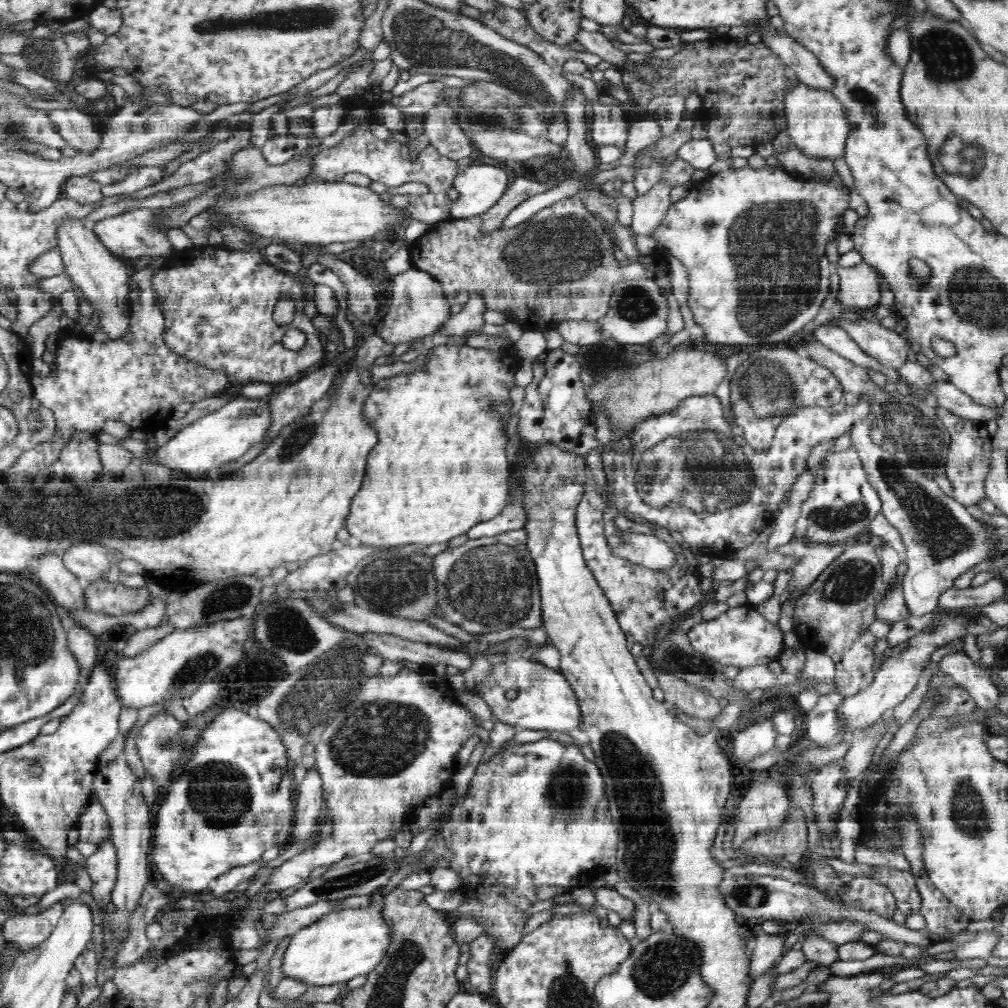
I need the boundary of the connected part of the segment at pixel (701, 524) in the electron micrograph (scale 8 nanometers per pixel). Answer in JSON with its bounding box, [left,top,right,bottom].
[600,394,874,568]

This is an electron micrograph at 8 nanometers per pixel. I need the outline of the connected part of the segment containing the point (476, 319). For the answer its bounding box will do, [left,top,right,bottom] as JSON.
[436,294,486,336]

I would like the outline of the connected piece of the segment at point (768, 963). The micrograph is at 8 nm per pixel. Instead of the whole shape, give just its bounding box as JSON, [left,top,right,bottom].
[750,931,785,982]

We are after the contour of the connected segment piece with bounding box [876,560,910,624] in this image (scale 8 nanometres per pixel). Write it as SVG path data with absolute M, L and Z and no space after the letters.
M904 560L895 568L897 580L891 588L885 591L885 597L876 605L876 618L892 624L900 622L910 616L910 609L904 601L902 580L908 570L908 565Z

